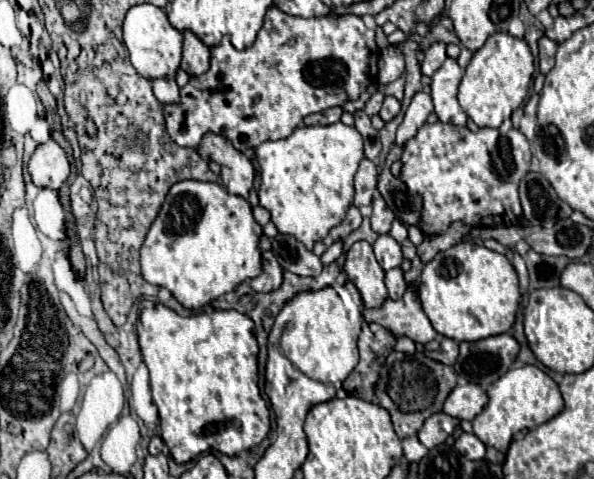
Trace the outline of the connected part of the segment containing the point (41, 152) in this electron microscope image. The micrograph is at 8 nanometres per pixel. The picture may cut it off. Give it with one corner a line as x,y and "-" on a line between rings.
48,140
34,150
28,162
28,172
36,186
58,190
70,174
70,164
64,150
54,140

